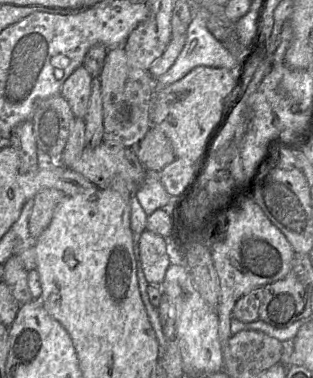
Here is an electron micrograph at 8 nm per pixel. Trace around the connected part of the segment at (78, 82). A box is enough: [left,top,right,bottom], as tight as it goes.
[60,67,92,119]

